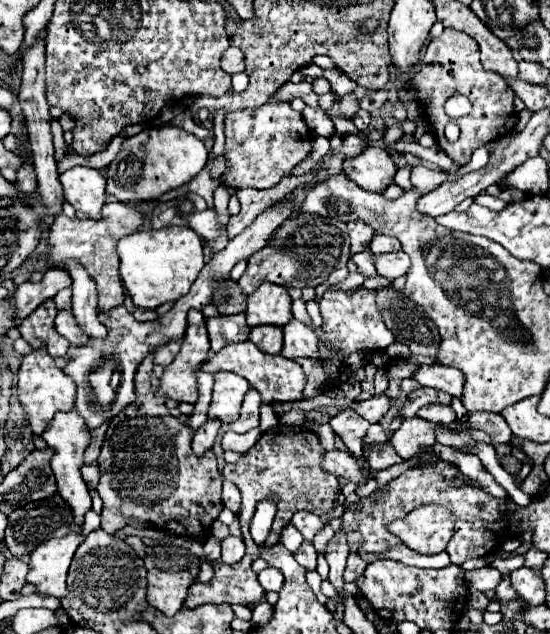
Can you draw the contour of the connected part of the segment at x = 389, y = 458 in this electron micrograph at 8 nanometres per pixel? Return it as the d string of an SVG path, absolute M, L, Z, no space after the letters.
M386 444L382 450L370 450L368 462L370 462L370 468L374 468L374 470L384 470L384 468L388 468L388 466L392 466L392 464L400 464L400 462L404 462L404 460L396 454L396 450L394 450L390 444Z

